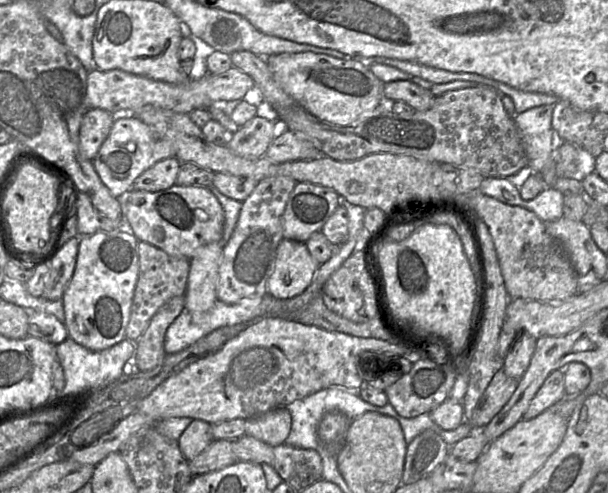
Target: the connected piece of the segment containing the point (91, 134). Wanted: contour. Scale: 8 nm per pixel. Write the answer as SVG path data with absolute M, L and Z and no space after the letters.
M90 108L85 113L79 130L79 149L83 157L92 161L108 137L116 116L100 109Z

